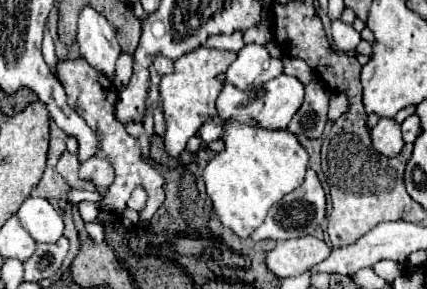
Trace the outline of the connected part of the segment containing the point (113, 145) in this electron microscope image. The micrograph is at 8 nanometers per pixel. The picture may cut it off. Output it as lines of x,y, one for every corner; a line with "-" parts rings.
75,59
75,61
59,61
57,63
57,77
61,81
61,85
65,87
69,105
87,121
87,125
97,133
99,139
99,149
97,149
97,157
109,161
115,169
115,181
111,183
111,187
107,189
105,197
101,199
101,207
107,211
117,211
123,213
127,209
127,199
131,195
131,191
135,187
145,187
149,193
149,201
145,205
145,209
139,213
141,219
149,221
155,211
159,209
159,205
165,201
163,195
163,175
151,167
149,163
145,163
141,159
141,149
139,149
139,141
135,137
131,137
125,127
115,119
115,99
117,99
117,89
115,85
101,75
99,71
95,71
85,59

